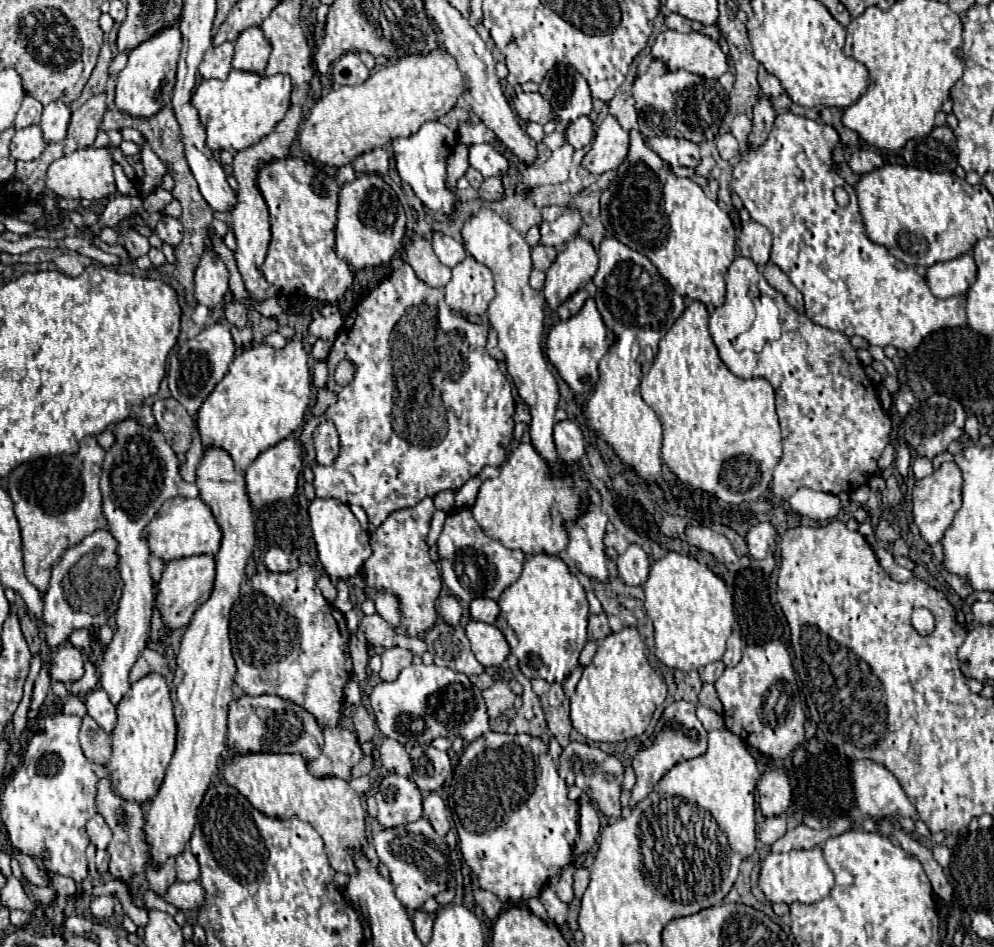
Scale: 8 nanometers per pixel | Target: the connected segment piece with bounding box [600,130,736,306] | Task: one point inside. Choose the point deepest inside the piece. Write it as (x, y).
(684, 233)

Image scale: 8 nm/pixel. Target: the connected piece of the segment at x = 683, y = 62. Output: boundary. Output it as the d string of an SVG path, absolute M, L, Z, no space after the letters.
M666 30L652 46L652 58L660 60L670 72L688 70L702 78L720 78L728 70L728 60L718 42L704 34L680 34Z

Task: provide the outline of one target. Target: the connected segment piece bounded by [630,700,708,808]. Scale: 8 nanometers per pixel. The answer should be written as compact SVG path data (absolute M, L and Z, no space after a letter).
M684 700L672 702L672 704L664 710L662 718L664 718L666 724L670 724L670 726L666 726L666 728L658 734L658 738L654 740L654 744L651 744L648 748L641 749L640 752L638 752L638 756L634 756L634 760L632 760L634 772L636 772L636 786L632 788L632 798L630 798L630 806L632 806L632 808L652 792L654 784L656 784L672 766L676 766L678 762L696 758L696 756L704 754L704 750L707 750L708 734L696 716L696 706L694 706L694 704L684 702Z

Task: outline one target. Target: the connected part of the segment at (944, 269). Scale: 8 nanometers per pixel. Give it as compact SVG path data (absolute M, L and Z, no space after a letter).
M962 254L948 262L932 264L926 272L928 286L936 298L950 298L966 294L976 280L976 262L970 254Z

